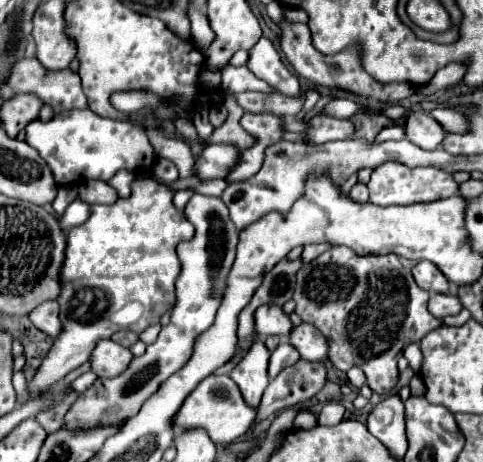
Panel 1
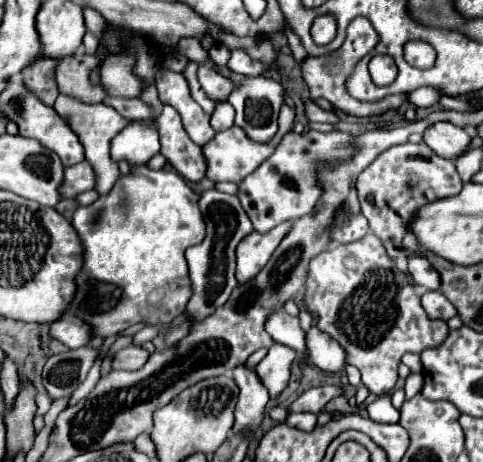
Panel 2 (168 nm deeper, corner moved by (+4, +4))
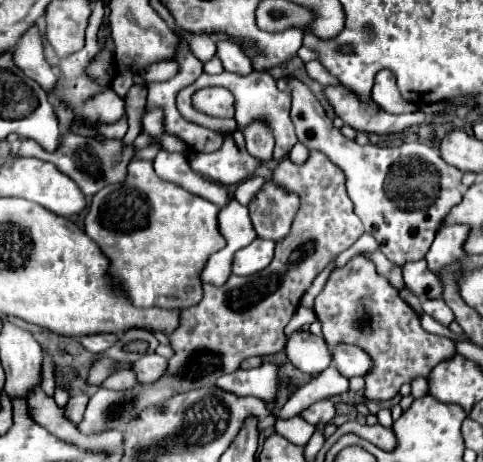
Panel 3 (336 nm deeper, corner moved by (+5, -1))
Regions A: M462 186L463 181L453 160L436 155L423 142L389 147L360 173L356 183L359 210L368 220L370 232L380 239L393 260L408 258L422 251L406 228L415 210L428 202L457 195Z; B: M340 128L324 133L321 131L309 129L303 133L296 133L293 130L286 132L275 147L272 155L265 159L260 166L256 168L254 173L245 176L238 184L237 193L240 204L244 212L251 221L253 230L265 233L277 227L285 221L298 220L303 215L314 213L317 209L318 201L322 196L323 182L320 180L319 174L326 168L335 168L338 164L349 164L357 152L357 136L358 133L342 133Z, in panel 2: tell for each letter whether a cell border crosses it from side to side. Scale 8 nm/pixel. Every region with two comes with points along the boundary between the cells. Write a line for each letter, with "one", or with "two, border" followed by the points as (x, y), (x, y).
A: one
B: one

